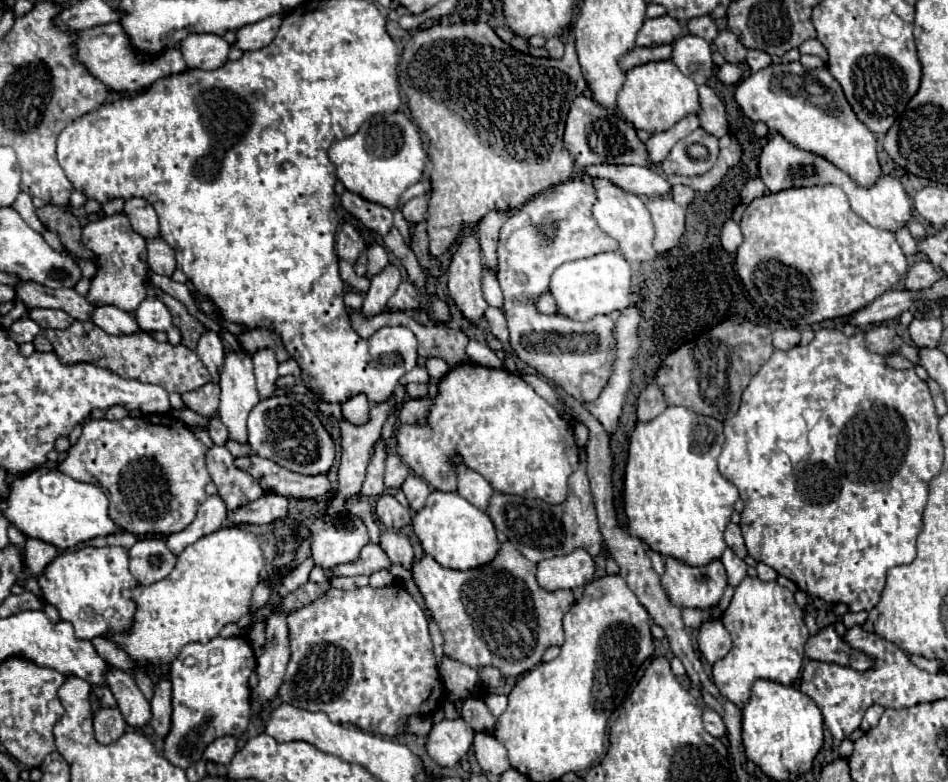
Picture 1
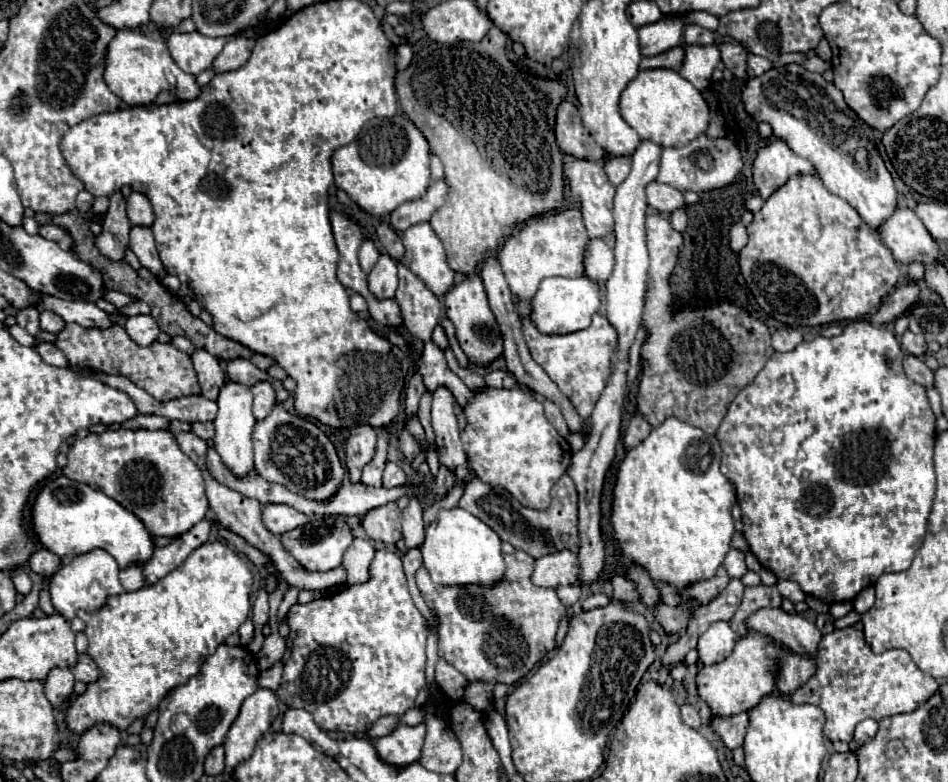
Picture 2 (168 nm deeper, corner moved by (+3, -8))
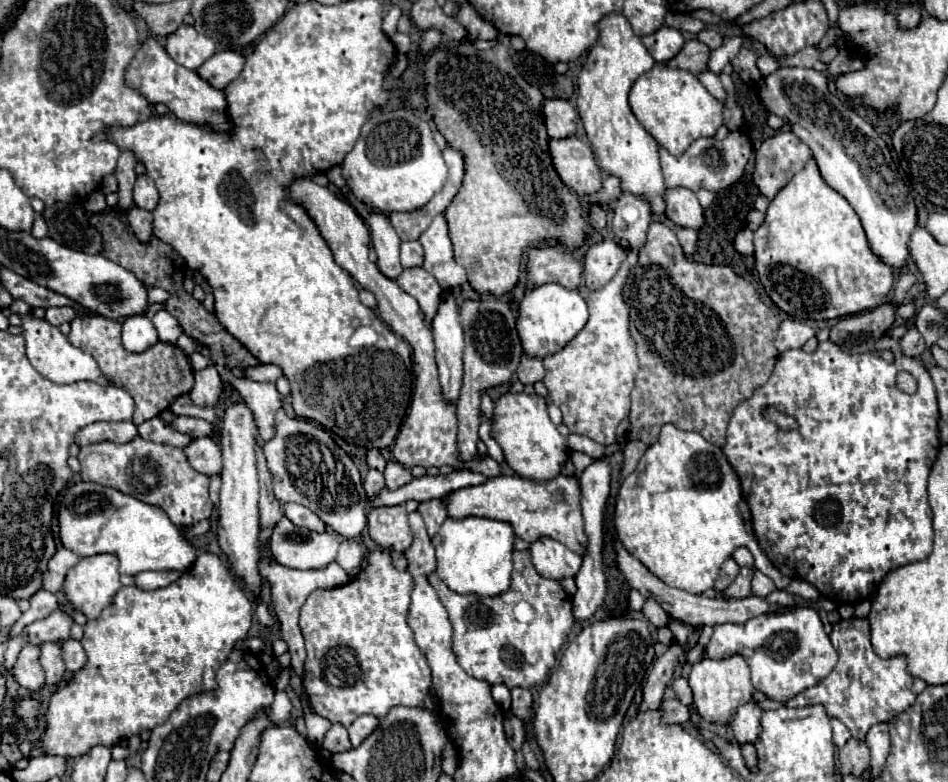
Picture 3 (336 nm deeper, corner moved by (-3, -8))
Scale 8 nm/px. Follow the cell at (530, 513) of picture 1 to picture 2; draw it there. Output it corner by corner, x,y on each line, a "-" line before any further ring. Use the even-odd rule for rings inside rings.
564,474
556,482
556,486
552,488
552,504
546,510
526,508
506,490
484,484
476,476
472,476
472,482
464,488
464,494
460,498
460,506
464,510
470,510
470,514
480,518
482,522
486,522
500,536
500,540
510,542
516,550
522,550
522,552
530,554
532,558
556,554
562,550
570,550
570,552
580,550
578,492
576,492
576,486
568,474

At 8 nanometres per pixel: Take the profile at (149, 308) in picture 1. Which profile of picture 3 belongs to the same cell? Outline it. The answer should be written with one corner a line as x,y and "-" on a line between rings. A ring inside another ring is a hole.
130,316
122,324
122,346
128,352
144,352
158,342
158,332
150,318

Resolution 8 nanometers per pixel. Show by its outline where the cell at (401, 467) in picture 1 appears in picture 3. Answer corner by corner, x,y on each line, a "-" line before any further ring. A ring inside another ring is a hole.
388,462
386,464
386,470
384,470
384,478
386,478
386,488
388,490
396,490
408,482
412,482
412,474
408,468
404,468
402,464
398,462

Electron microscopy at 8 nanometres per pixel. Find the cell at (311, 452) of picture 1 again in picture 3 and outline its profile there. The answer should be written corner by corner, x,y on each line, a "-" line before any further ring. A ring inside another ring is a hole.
283,408
276,412
276,426
276,436
262,446
272,474
274,496
282,504
296,502
310,508
342,538
358,538
368,522
368,496
356,464
320,426
308,420
300,422
298,418
288,418

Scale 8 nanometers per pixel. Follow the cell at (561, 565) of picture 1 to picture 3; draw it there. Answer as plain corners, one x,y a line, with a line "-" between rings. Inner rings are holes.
548,536
532,542
530,554
532,554
532,564
538,570
538,574
552,580
576,576
576,572
582,566
582,558
576,552
568,550
562,542

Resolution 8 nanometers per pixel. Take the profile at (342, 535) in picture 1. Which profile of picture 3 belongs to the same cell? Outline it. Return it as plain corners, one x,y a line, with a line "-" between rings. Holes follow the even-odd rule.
282,516
272,528
268,550
282,566
310,570
324,568
336,560
338,540
330,532
316,534
308,528
298,528

